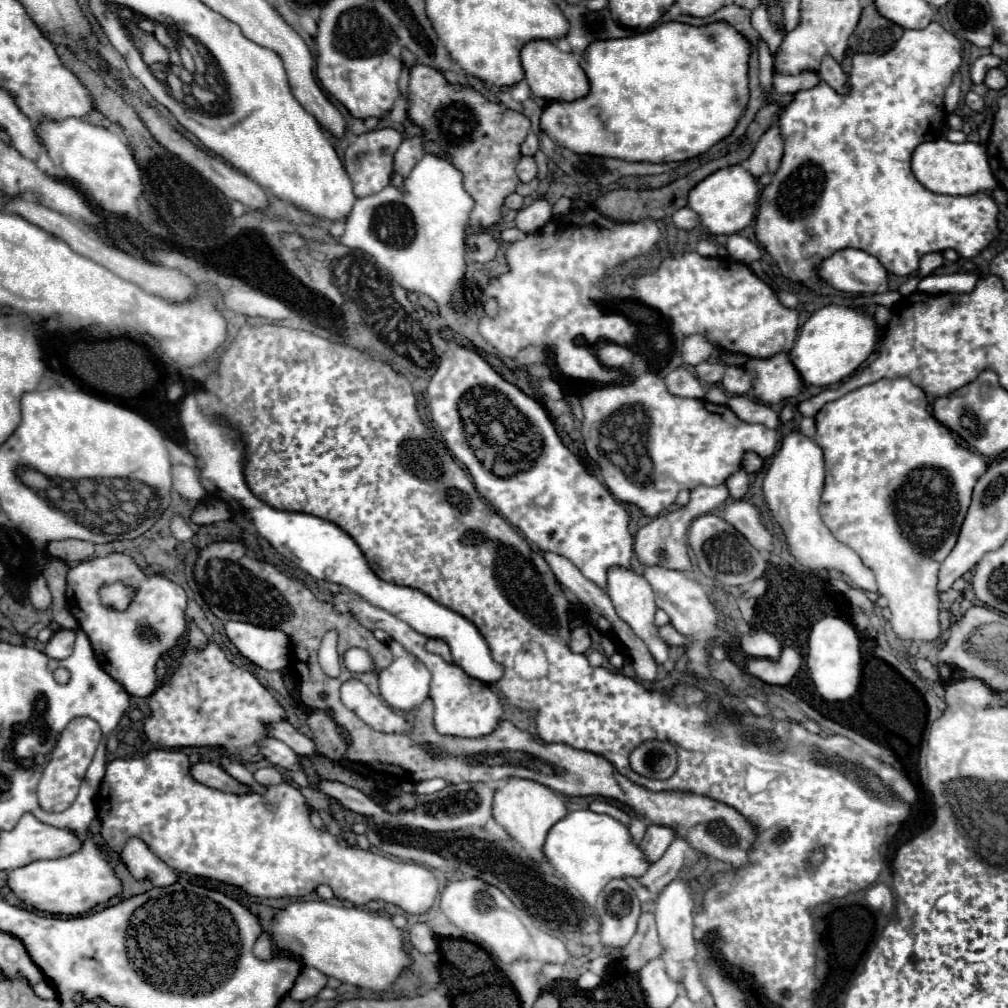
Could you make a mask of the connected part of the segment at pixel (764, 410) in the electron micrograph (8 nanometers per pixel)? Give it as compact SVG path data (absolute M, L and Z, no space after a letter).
M747 395L731 396L727 406L741 420L745 420L749 424L763 424L767 428L775 428L777 422L779 422L779 416L777 416L777 412L771 406L767 406L767 404L763 404L763 402L759 402L759 400L755 400Z

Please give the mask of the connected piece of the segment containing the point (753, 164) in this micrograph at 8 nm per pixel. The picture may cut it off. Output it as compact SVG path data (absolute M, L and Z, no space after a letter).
M771 126L757 142L757 146L755 146L753 154L747 158L745 166L755 178L759 178L761 174L775 174L781 158L783 158L781 130L779 130L779 126Z

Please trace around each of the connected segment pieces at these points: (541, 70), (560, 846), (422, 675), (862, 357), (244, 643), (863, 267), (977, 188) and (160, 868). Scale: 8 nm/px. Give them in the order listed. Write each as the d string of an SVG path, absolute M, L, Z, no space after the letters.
M533 40L521 50L521 62L525 70L525 80L531 92L549 102L573 102L589 94L589 80L579 64L579 58L573 54L561 52L555 42Z
M591 810L567 812L565 818L555 822L547 832L543 854L551 870L567 880L591 908L595 906L597 894L613 878L639 878L649 868L649 862L643 858L641 848L631 840L627 828L611 816L595 814Z
M391 642L389 648L395 660L379 672L379 692L393 710L409 712L429 698L431 674L415 656L409 656L401 644Z
M829 304L817 310L799 330L799 336L789 352L791 362L801 372L807 386L831 386L849 378L873 352L877 344L877 324L867 312Z
M225 622L233 646L253 664L265 670L283 670L289 664L289 638L273 628L259 628L245 622Z
M855 248L835 252L823 260L819 276L841 292L883 292L889 284L885 266L871 254Z
M945 138L923 142L913 154L913 174L915 178L931 192L951 194L951 196L969 196L975 192L993 192L997 180L991 174L987 152L983 144L975 142L949 142Z
M137 838L127 840L121 858L127 864L131 876L137 880L147 880L153 886L171 886L177 882L177 872L169 868L159 856L155 856Z

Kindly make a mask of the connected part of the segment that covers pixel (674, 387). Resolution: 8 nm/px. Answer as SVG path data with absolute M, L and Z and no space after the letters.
M685 366L675 368L665 378L669 392L675 396L689 396L689 398L705 398L705 386L699 382L699 378Z

